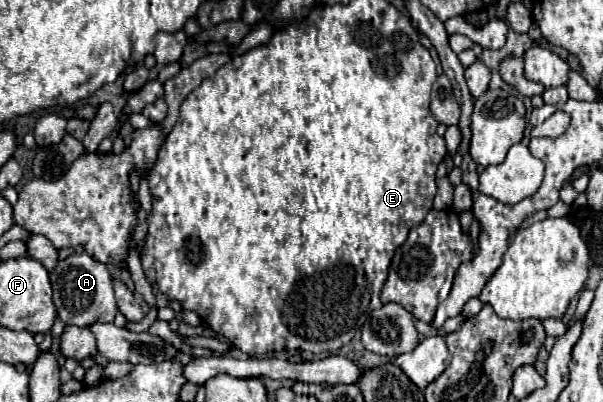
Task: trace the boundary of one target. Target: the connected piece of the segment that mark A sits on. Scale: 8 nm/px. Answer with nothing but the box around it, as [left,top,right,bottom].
[52,254,118,326]

